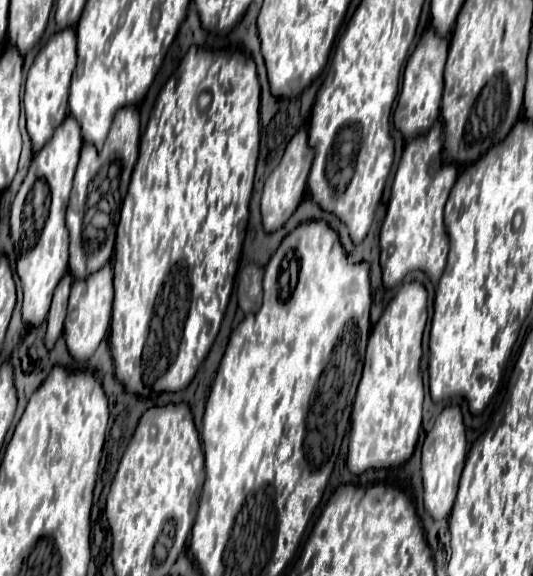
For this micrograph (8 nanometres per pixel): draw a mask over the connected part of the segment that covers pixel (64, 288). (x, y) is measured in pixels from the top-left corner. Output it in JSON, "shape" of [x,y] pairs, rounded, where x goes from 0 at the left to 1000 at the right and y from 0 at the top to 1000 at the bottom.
{"shape":[[[126,474],[114,484],[111,498],[103,502],[96,540],[92,540],[92,554],[88,554],[88,582],[84,582],[88,606],[99,606],[103,595],[107,595],[107,589],[118,582],[118,557],[122,557],[122,543],[126,543],[126,519],[129,519],[133,491],[137,491],[137,484]]]}

